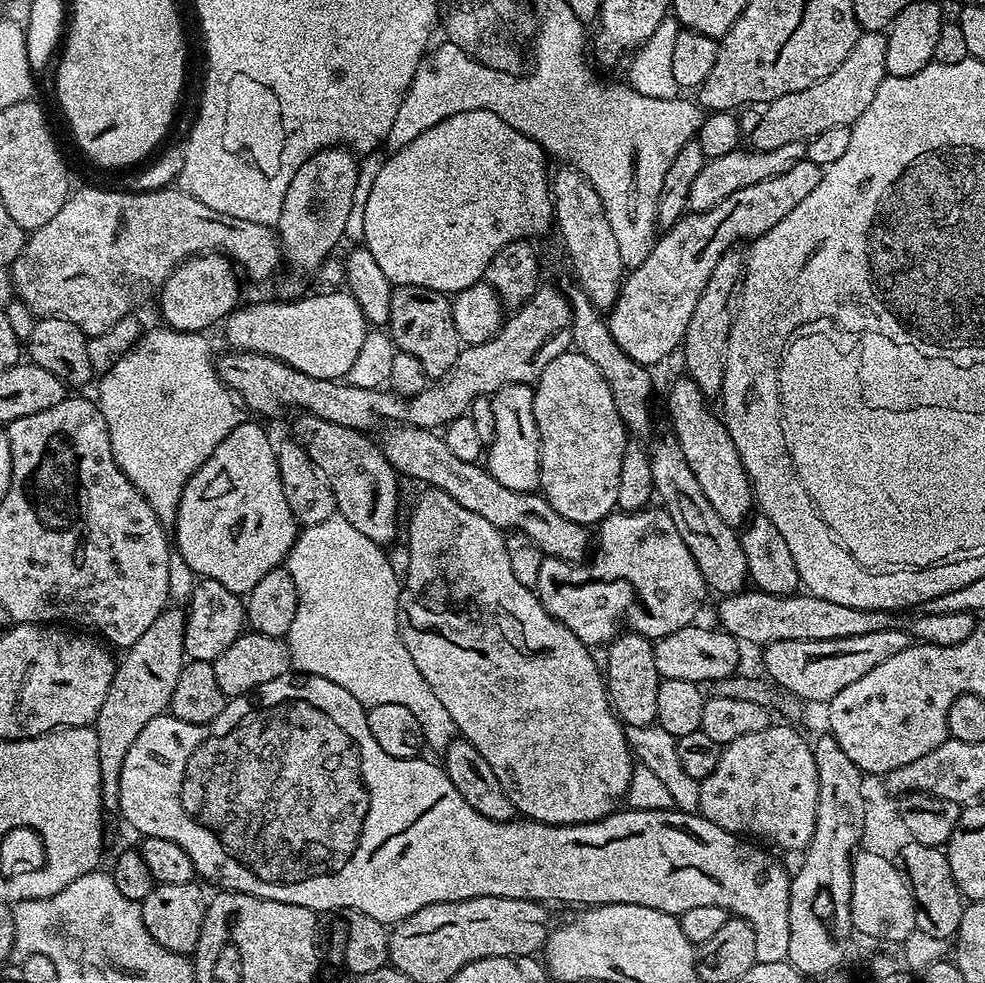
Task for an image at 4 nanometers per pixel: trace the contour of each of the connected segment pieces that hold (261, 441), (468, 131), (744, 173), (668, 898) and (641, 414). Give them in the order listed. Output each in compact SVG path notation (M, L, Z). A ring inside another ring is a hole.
M241 422L222 438L222 442L218 442L214 454L210 454L210 458L206 458L204 465L186 482L174 521L174 546L197 577L222 582L226 590L247 594L262 582L266 574L270 574L270 570L287 561L298 535L298 525L290 510L290 502L286 502L286 490L282 490L277 451L277 445L272 445L262 425Z
M466 110L453 116L446 117L438 126L430 126L418 138L410 142L410 146L397 148L391 153L392 157L381 166L368 188L368 197L364 200L364 240L363 247L374 254L378 266L382 266L382 274L390 278L393 285L409 284L410 286L426 286L430 290L438 290L445 294L455 294L466 290L466 286L474 286L485 279L488 267L493 258L506 245L516 240L528 240L532 236L540 236L554 224L552 211L552 186L550 183L549 157L544 147L537 140L522 135L518 130L506 126L498 114L490 110Z
M805 141L786 142L786 146L778 146L778 150L737 150L730 154L722 154L722 158L705 159L702 170L698 170L698 178L694 178L688 195L688 206L691 211L705 212L718 202L730 198L734 190L742 190L744 186L754 186L754 182L762 182L766 178L778 178L778 174L786 174L786 170L798 166L806 158Z
M289 674L289 675L286 675L286 676L283 676L283 677L282 677L282 678L274 678L274 682L266 682L266 683L265 683L265 684L263 684L263 685L262 685L262 686L258 686L258 687L257 687L257 688L256 688L256 690L255 690L255 692L250 692L250 693L248 693L248 695L247 695L247 697L246 697L246 698L232 698L232 699L229 699L229 700L228 700L228 701L227 701L227 703L225 703L225 705L224 705L224 709L223 709L223 710L222 710L222 714L218 714L218 718L214 718L214 719L213 719L213 720L212 720L212 721L211 721L211 722L210 722L210 723L208 723L208 724L191 724L191 723L190 723L190 722L182 722L182 721L181 721L181 720L180 720L180 719L178 719L178 718L177 718L177 717L176 717L176 716L174 716L174 715L171 715L171 714L165 714L165 715L162 715L162 716L159 716L159 717L158 717L158 718L154 718L154 719L153 719L153 720L151 720L151 721L150 721L150 722L146 722L146 727L144 727L144 729L142 729L142 734L138 734L138 738L134 738L134 746L130 746L130 751L129 751L129 752L128 752L128 753L127 753L127 754L126 754L126 762L122 762L122 778L121 778L121 779L120 779L120 807L119 807L119 809L118 809L118 812L119 812L119 815L120 815L120 814L122 814L122 815L124 815L124 816L125 816L125 818L126 818L126 819L128 819L128 824L129 824L129 826L130 826L130 827L132 827L132 828L137 828L137 830L138 830L138 831L140 831L140 833L139 833L139 835L140 835L140 836L141 836L141 837L146 837L146 836L153 836L153 837L154 837L154 838L170 838L170 842L178 842L178 846L182 846L182 850L186 850L186 854L190 854L190 858L191 858L191 859L192 859L192 861L193 861L193 862L194 862L194 866L195 866L195 867L196 867L196 875L197 875L197 877L199 877L199 879L200 879L200 880L201 880L201 881L204 881L204 880L209 880L209 882L210 882L210 883L212 883L212 884L217 884L217 885L216 885L216 886L215 886L215 887L216 887L216 888L217 888L217 889L220 889L220 890L227 890L227 891L230 891L230 892L241 892L241 893L242 893L242 894L250 894L250 895L251 895L251 896L257 896L257 897L258 897L258 898L266 898L266 899L267 899L267 900L273 900L273 901L274 901L274 902L290 902L290 903L291 903L291 904L293 904L293 905L294 905L294 906L306 906L306 907L307 907L307 908L308 908L308 909L310 909L310 910L311 910L311 911L312 911L312 912L314 912L314 913L317 913L317 914L323 914L323 912L332 912L332 911L334 911L334 910L335 910L335 908L348 908L348 909L347 909L347 910L351 910L351 911L352 911L352 912L361 912L361 913L362 913L362 914L370 914L370 918L378 918L378 922L382 922L382 923L383 923L383 924L385 924L385 925L386 925L386 926L395 926L395 925L397 925L397 924L399 924L399 923L400 923L400 921L402 921L402 920L405 920L405 919L406 919L406 918L407 918L407 916L413 916L413 915L414 915L414 914L415 914L415 912L417 912L417 911L418 911L418 910L422 910L422 909L423 909L423 908L425 908L425 907L426 907L426 906L430 906L430 905L431 905L431 904L441 904L441 903L442 903L442 902L454 902L454 903L455 903L455 904L457 904L457 903L458 903L458 902L462 902L462 901L463 901L463 900L469 900L469 899L470 899L470 898L514 898L514 899L515 899L515 900L535 900L535 901L537 901L537 902L549 902L549 901L548 901L548 900L553 900L553 902L554 902L554 903L556 903L556 904L580 904L580 905L576 905L576 906L595 906L595 905L598 905L598 904L633 904L633 905L634 905L634 906L650 906L650 910L662 910L662 911L663 911L663 912L668 912L668 913L669 913L669 914L670 914L670 915L672 915L672 916L675 916L675 917L679 917L679 915L680 915L680 913L681 913L681 912L685 912L685 911L686 911L686 910L690 910L690 909L691 909L691 908L693 908L693 907L694 907L694 906L722 906L722 907L723 907L723 908L725 908L725 910L727 910L727 911L728 911L728 912L729 912L729 914L731 914L731 915L732 915L732 916L733 916L733 917L736 917L736 918L739 918L739 919L741 919L741 920L747 920L747 921L748 921L748 925L750 925L750 926L751 926L751 928L752 928L752 929L753 929L753 930L754 930L754 942L755 942L755 943L756 943L756 954L757 954L757 957L758 957L758 960L759 960L759 962L768 962L768 958L770 958L770 962L778 962L778 958L782 958L782 957L781 957L781 956L780 956L780 944L789 944L789 941L790 941L790 886L791 886L791 885L792 885L792 881L791 881L791 879L790 879L790 872L789 872L789 869L787 869L787 870L786 870L786 869L784 869L784 868L783 868L783 866L782 866L782 865L780 865L780 864L779 864L779 862L778 862L778 861L776 861L776 860L775 860L775 858L774 858L774 857L772 857L772 856L771 856L771 854L772 854L772 855L773 855L773 853L772 853L772 852L771 852L771 851L768 851L768 850L765 850L765 849L764 849L764 848L763 848L763 847L760 847L760 846L757 846L757 845L756 845L756 844L755 844L755 843L752 843L752 842L749 842L749 841L748 841L748 840L747 840L747 839L744 839L744 838L741 838L741 837L739 837L739 836L737 836L737 835L736 835L736 833L734 833L734 832L727 832L727 831L726 831L726 830L722 830L722 826L714 826L714 822L710 822L710 821L709 821L709 820L707 820L707 819L706 819L706 817L705 817L705 816L701 816L701 815L699 815L699 814L697 814L697 813L696 813L696 812L695 812L695 811L693 811L693 812L686 812L686 811L679 811L679 810L677 810L677 809L676 809L676 808L675 808L675 807L673 807L673 808L670 808L670 809L634 809L634 808L629 808L629 807L625 807L625 808L624 808L624 809L623 809L623 810L617 810L617 811L615 811L615 812L612 812L612 813L611 813L611 814L609 814L609 815L608 815L608 816L604 816L604 817L603 817L603 818L601 818L601 820L595 820L595 821L594 821L594 822L586 822L586 823L585 823L585 824L547 824L547 823L546 823L546 822L538 822L538 821L537 821L537 820L530 820L530 819L527 819L527 818L513 818L513 819L510 819L510 820L491 820L491 819L490 819L490 818L486 818L486 814L480 814L480 813L479 813L479 812L478 812L478 810L474 810L474 806L470 806L470 802L466 802L466 798L462 798L462 794L458 794L458 790L454 790L454 782L450 782L450 778L449 778L449 777L448 777L448 775L446 775L446 774L445 774L445 773L444 773L444 770L443 770L443 767L441 767L441 765L440 765L440 764L439 764L439 763L436 763L436 764L431 764L431 762L430 762L430 761L428 761L428 760L424 760L424 759L425 759L425 758L413 758L413 759L411 759L411 760L403 760L403 759L402 759L402 758L394 758L394 757L393 757L393 756L391 756L391 755L390 755L390 754L386 754L386 750L382 750L382 746L378 746L378 742L374 742L374 734L370 734L370 726L369 726L369 725L368 725L368 713L367 713L367 711L366 711L366 709L365 709L365 707L364 707L364 705L362 705L362 704L360 704L360 703L359 703L359 702L358 702L358 698L354 698L354 694L350 694L350 693L349 693L349 692L348 692L348 691L346 691L346 690L342 690L342 686L338 686L338 682L330 682L330 681L329 681L329 680L327 680L327 679L326 679L326 678L318 678L318 677L317 677L317 676L306 676L306 675L303 675L303 674L296 674L296 675L292 675L292 674Z
M582 290L571 293L572 306L572 343L575 351L580 352L590 362L602 370L602 378L606 378L606 386L610 386L610 394L614 398L614 406L618 406L618 414L622 418L629 433L644 432L652 424L652 376L645 365L634 362L622 351L610 334L605 317L601 315L588 300Z

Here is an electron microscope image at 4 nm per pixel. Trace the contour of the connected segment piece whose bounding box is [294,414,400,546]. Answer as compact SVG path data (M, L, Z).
M317 416L299 417L295 439L308 449L308 456L330 486L336 499L339 515L354 526L354 530L366 534L370 542L381 546L396 536L396 511L400 508L400 488L396 485L398 473L384 457L384 449L371 439L371 435L354 430L350 426L338 426Z

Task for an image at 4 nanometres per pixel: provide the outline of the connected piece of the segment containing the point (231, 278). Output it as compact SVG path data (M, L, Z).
M201 254L184 261L159 289L163 323L176 332L207 333L211 324L227 321L241 303L239 279L236 265L219 254Z

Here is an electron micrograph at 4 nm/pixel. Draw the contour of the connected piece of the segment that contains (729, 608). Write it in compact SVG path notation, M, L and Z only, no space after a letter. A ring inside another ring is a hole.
M741 590L723 597L720 604L719 627L738 642L767 646L783 640L813 640L830 642L834 638L854 638L858 634L874 634L878 630L893 627L891 612L858 610L854 606L842 606L838 602L826 602L811 594L775 596L759 590Z

